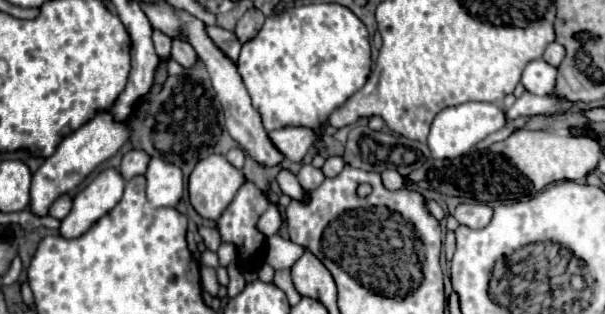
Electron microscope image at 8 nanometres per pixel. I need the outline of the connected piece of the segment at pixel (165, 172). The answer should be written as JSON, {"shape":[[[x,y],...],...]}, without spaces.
{"shape":[[[153,158],[145,172],[147,200],[155,206],[177,206],[183,194],[183,174],[173,164]]]}

